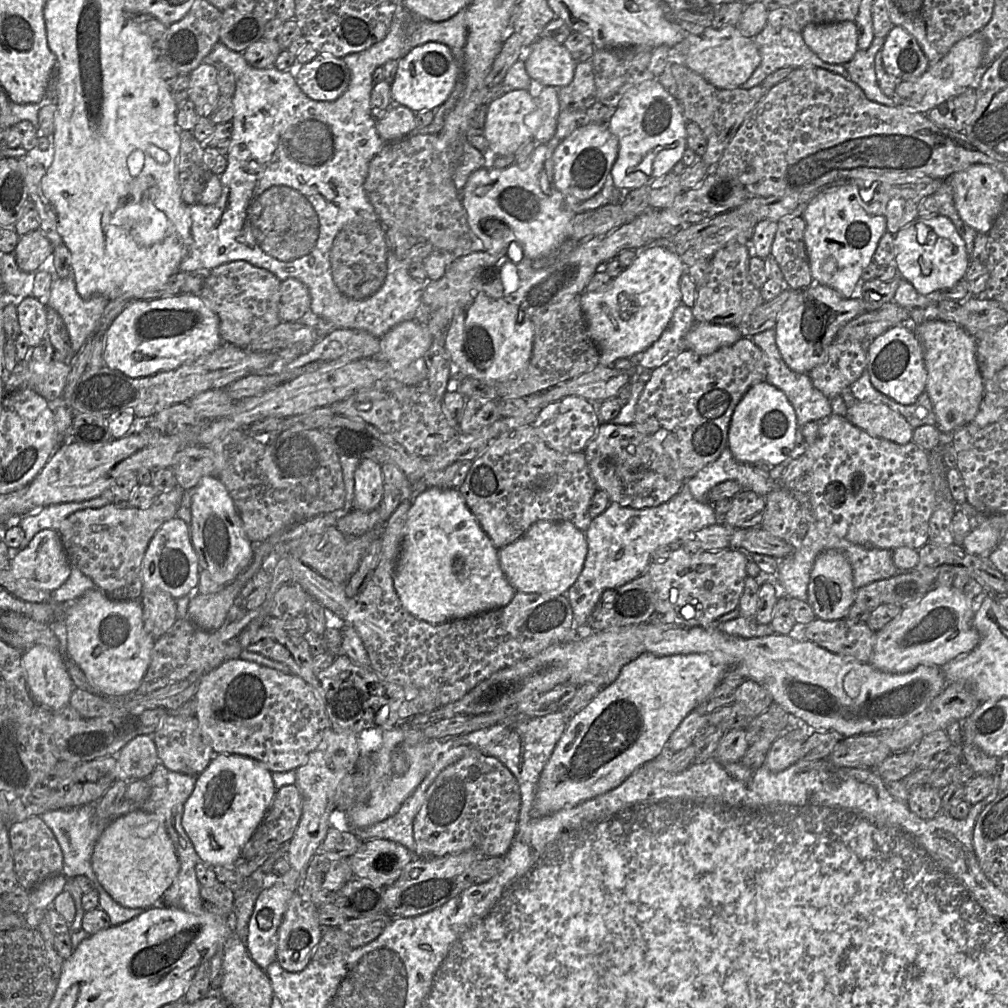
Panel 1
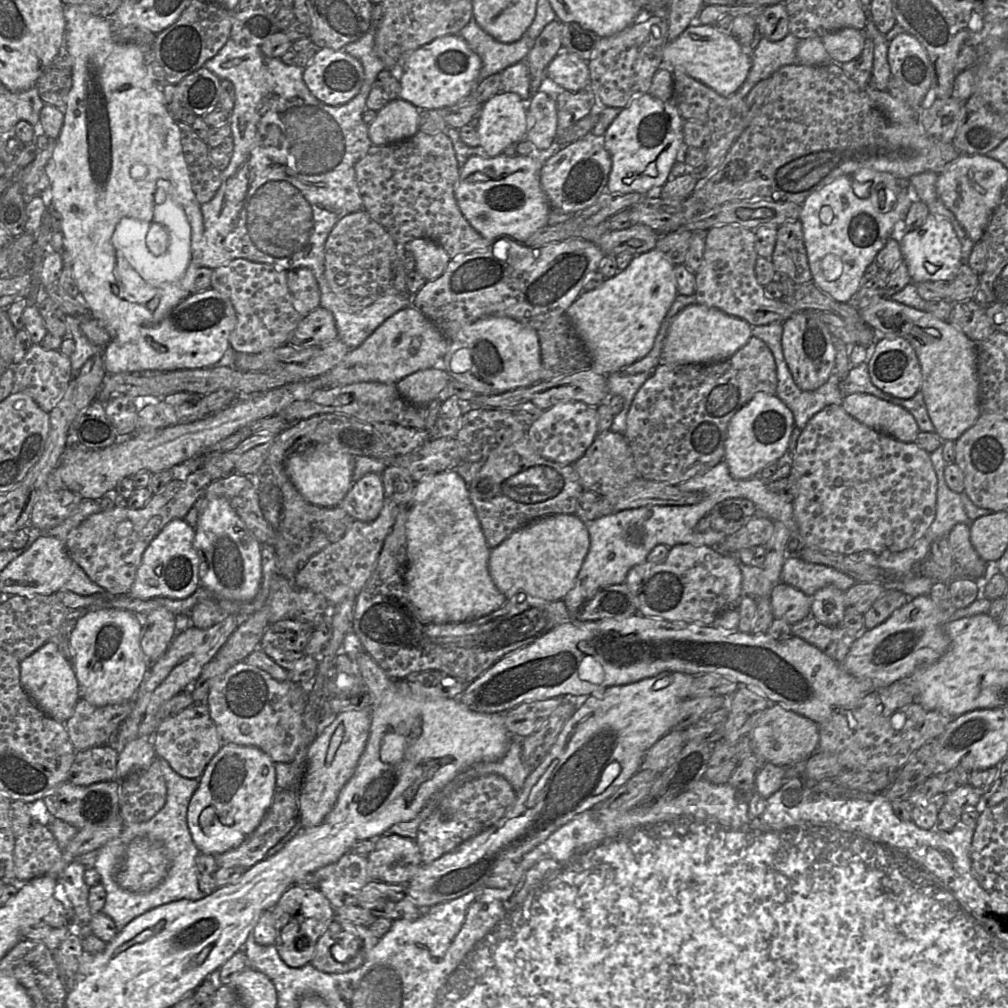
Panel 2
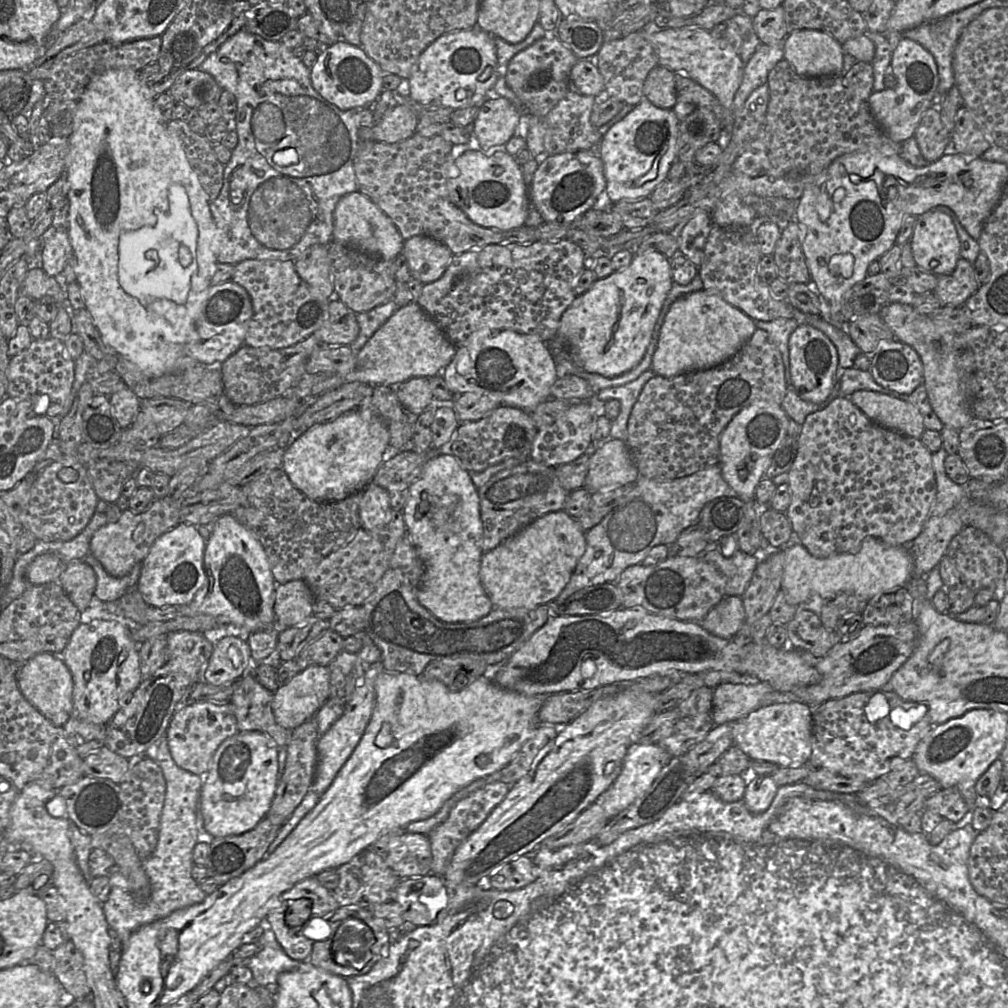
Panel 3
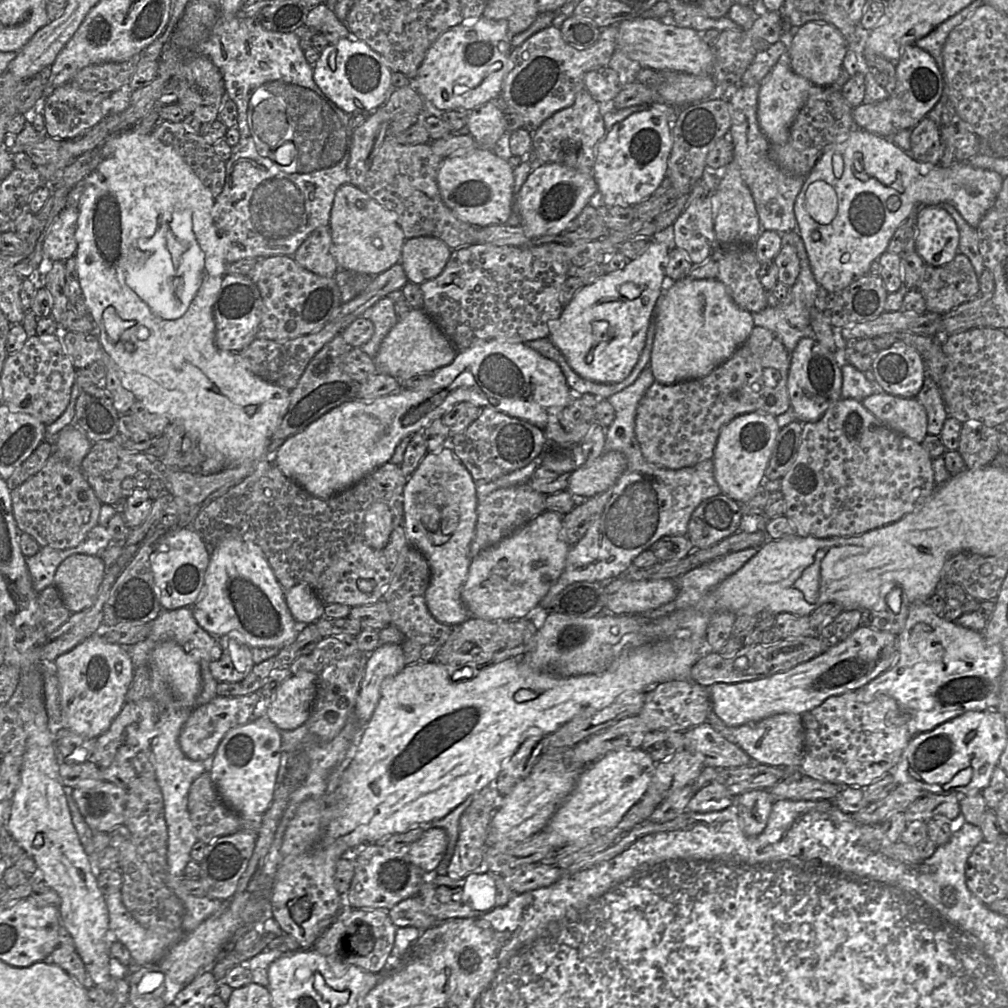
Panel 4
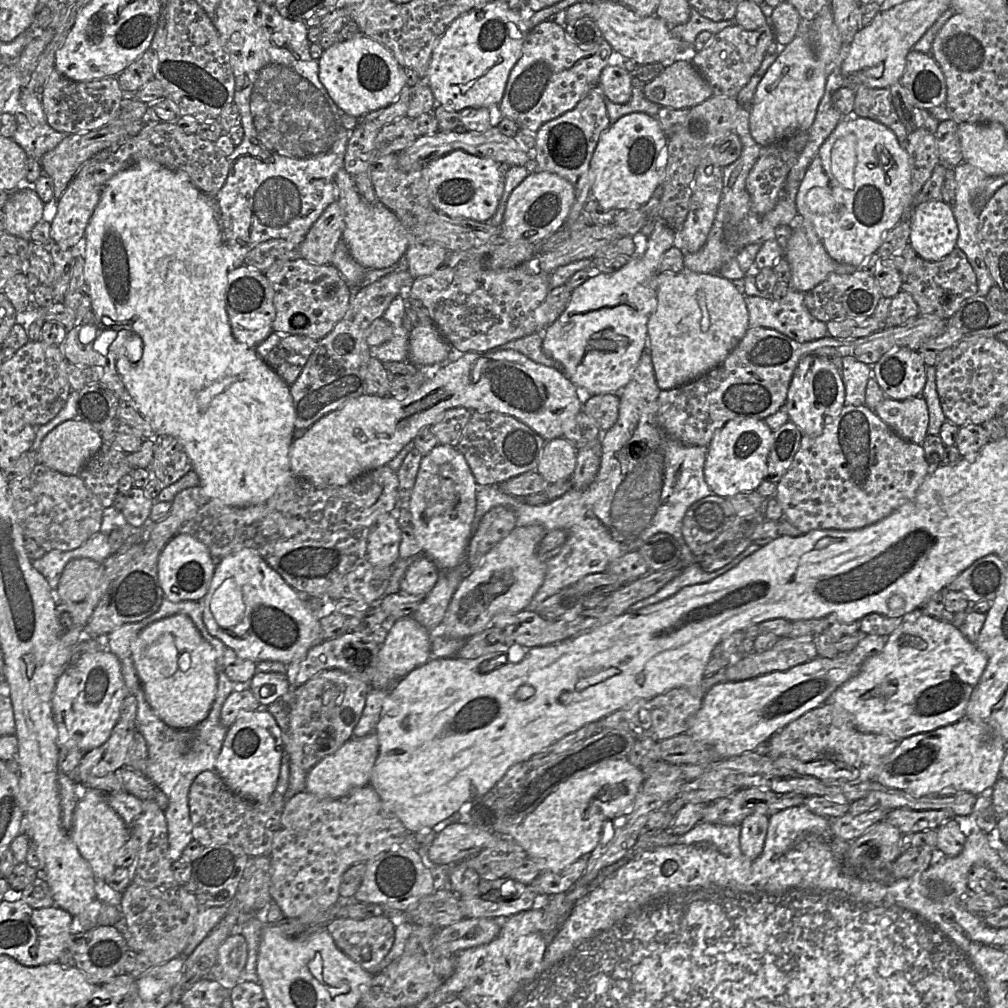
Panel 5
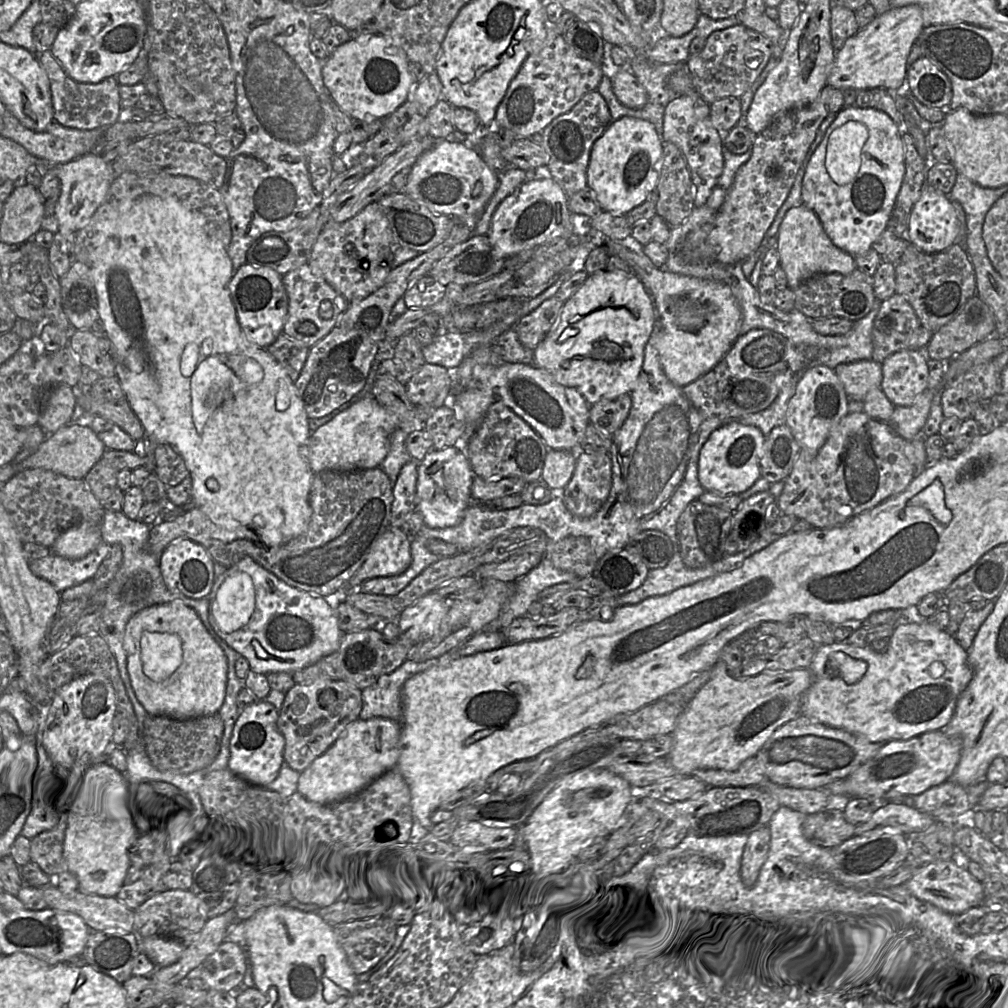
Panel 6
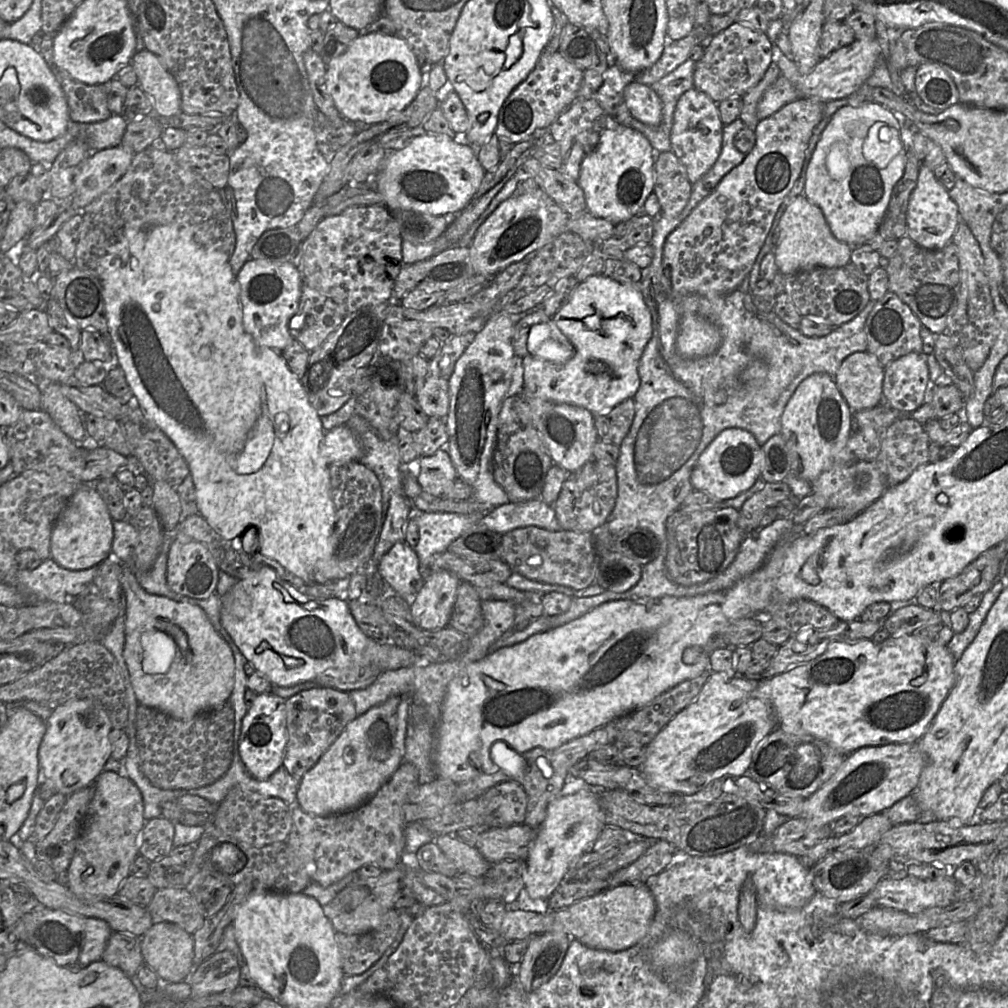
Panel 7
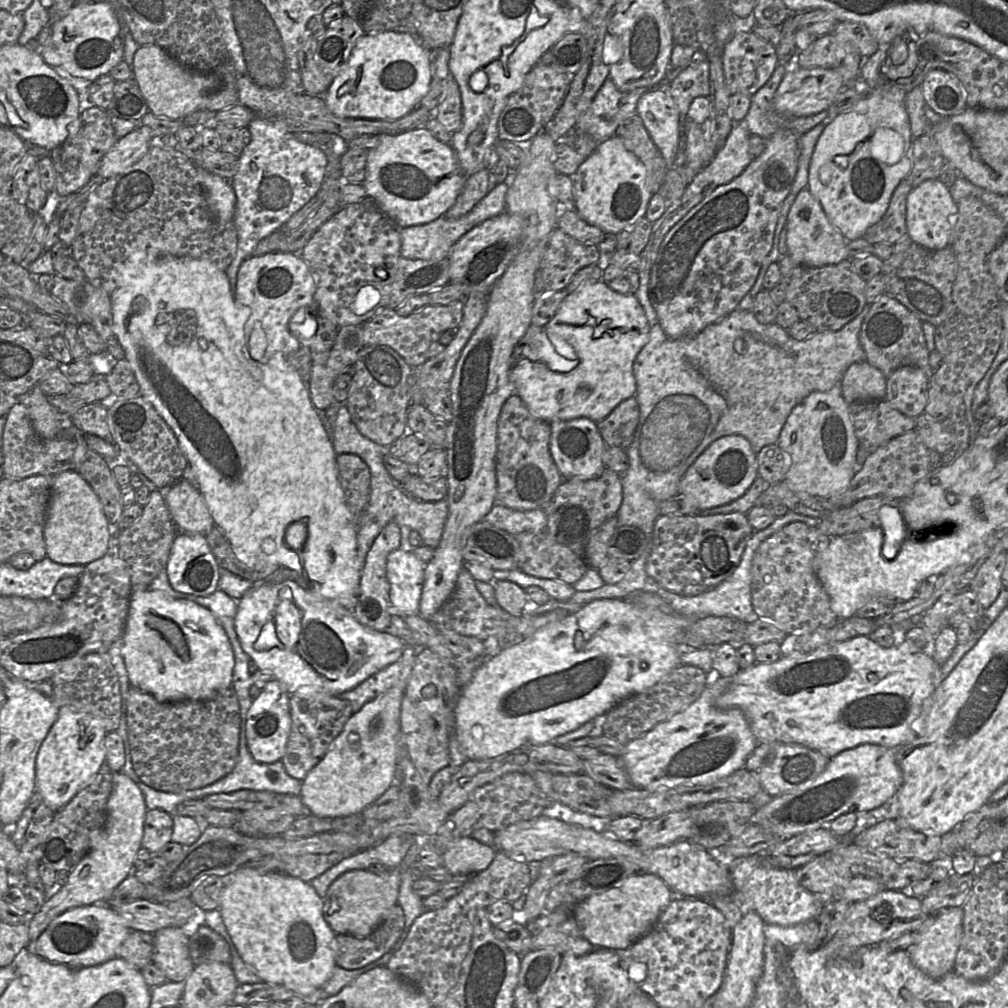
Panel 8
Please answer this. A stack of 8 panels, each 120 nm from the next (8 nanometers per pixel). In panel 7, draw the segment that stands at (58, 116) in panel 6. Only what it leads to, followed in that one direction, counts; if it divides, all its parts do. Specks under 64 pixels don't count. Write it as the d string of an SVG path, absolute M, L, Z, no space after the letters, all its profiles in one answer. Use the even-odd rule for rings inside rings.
M44 33L40 53L52 69L65 93L70 120L75 123L96 123L112 113L107 106L104 84L88 85L72 78L54 63L54 36Z

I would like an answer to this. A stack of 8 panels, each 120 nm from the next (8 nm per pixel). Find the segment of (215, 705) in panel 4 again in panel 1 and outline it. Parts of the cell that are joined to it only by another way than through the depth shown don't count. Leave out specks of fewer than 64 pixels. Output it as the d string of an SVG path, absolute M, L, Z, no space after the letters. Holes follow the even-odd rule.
M168 713L161 725L152 734L156 746L158 762L168 770L197 777L213 758L212 748L204 740L199 722L195 716L183 717L177 713Z

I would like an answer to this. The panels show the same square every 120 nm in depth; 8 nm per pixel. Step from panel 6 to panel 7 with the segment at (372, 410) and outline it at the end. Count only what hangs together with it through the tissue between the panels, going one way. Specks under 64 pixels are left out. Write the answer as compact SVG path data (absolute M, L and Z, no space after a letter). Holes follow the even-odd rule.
M346 424L325 432L322 456L328 466L339 461L360 461L362 455L359 439Z

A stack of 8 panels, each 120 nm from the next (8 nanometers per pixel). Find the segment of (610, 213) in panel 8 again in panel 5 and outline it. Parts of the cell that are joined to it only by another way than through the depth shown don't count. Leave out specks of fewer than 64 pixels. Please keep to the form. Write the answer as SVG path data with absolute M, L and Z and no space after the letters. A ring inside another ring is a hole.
M627 114L602 133L590 161L591 198L605 210L639 209L662 183L668 137L656 117Z

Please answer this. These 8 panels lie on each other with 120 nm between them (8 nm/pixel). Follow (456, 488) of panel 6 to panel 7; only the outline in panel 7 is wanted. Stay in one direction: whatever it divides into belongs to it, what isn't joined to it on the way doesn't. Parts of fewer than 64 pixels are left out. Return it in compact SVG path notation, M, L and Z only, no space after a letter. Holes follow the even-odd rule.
M440 448L433 455L419 457L419 459L420 471L417 482L425 493L442 497L458 478L446 448Z

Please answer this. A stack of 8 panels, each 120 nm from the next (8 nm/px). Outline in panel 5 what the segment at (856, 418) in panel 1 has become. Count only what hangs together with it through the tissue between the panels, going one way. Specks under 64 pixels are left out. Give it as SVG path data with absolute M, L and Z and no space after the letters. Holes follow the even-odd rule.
M921 396L905 400L885 397L874 412L890 429L909 442L921 444L928 435L928 407Z

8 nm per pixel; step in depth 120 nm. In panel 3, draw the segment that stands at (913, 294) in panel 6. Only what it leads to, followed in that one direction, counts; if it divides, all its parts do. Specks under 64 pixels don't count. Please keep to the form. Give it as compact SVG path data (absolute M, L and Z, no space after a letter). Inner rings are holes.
M961 257L950 274L935 276L937 285L932 292L942 306L962 306L980 286L973 265Z

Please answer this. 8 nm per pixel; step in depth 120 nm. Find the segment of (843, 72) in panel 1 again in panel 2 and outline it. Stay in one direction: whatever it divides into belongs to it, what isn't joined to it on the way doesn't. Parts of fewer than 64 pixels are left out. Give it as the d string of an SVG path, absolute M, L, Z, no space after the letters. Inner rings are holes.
M790 33L779 41L771 41L762 37L751 53L750 72L736 93L746 98L759 81L771 77L779 68L785 65L800 64L796 52L799 41L800 39Z

